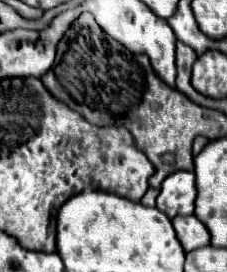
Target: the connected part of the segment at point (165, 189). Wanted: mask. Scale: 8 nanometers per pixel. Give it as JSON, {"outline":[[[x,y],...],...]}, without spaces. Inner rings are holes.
{"outline":[[[174,172],[170,174],[156,198],[156,208],[164,212],[168,218],[174,216],[190,216],[194,212],[196,186],[192,172]]]}

